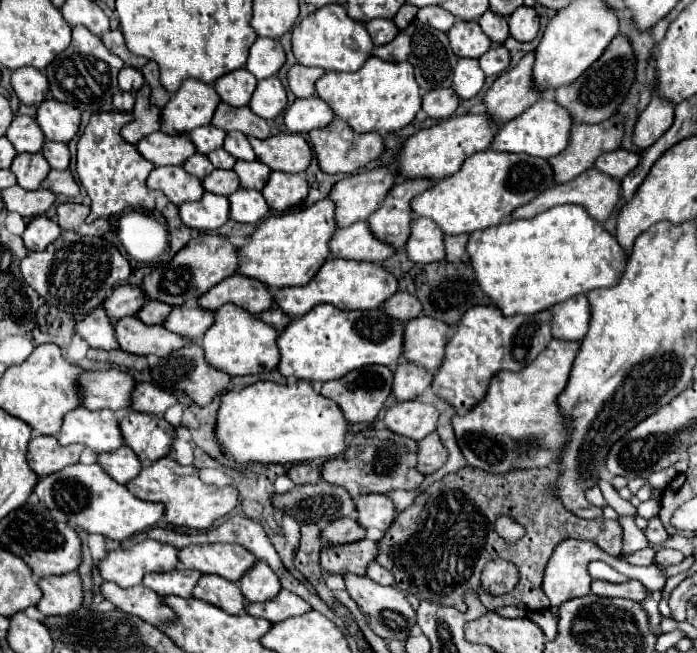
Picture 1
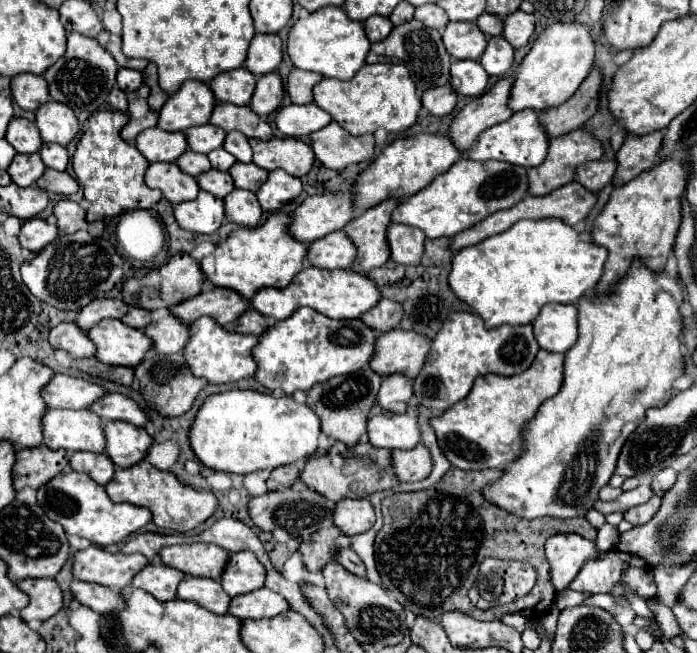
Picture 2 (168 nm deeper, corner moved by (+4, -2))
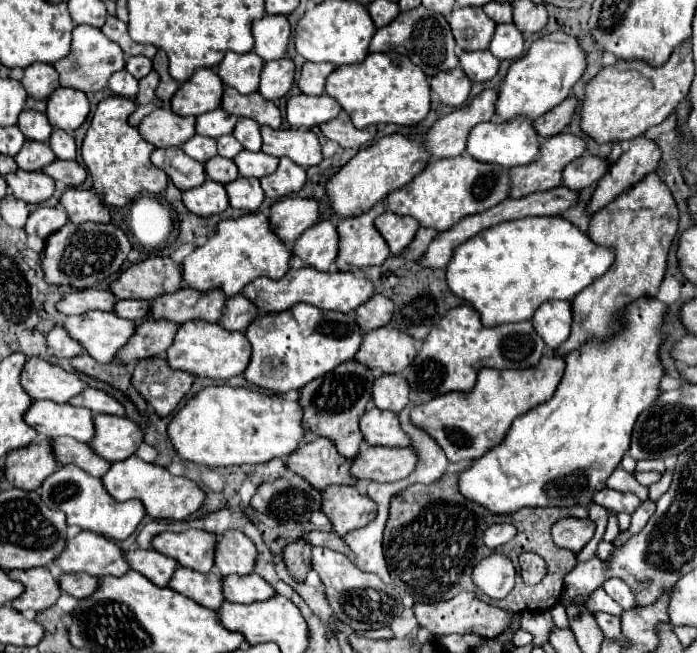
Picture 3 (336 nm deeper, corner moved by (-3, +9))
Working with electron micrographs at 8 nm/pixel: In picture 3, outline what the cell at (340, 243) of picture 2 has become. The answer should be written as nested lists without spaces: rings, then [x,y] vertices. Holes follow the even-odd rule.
[[[328,219],[318,221],[294,245],[294,255],[302,257],[308,265],[314,265],[318,271],[330,271],[338,253],[338,231],[336,225]]]

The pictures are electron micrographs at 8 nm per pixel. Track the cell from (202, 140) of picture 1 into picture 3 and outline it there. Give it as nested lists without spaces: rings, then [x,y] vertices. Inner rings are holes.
[[[214,109],[214,111],[204,113],[202,117],[196,119],[196,133],[218,139],[222,135],[232,133],[236,121],[238,121],[238,117],[222,111],[222,109]]]

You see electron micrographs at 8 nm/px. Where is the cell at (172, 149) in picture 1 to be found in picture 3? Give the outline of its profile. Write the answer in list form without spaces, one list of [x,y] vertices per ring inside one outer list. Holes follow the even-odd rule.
[[[168,107],[156,109],[140,123],[140,135],[154,147],[178,147],[184,145],[194,131],[194,117],[180,117]]]

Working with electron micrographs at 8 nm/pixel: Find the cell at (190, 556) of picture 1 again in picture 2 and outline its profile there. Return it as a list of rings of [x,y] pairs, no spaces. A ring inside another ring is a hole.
[[[203,542],[167,546],[159,550],[159,558],[165,566],[177,568],[189,576],[215,578],[215,580],[221,576],[227,556],[229,556],[227,550],[215,544],[203,544]]]

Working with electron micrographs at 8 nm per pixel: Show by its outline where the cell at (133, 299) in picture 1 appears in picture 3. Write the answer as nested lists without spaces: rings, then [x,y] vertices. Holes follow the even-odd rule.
[[[92,287],[62,297],[62,301],[58,301],[58,311],[64,315],[82,315],[94,309],[114,311],[114,305],[116,305],[116,297],[110,291]]]

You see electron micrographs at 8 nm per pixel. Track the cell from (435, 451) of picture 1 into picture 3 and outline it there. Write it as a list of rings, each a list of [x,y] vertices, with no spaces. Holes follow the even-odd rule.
[[[368,447],[356,455],[352,465],[352,475],[356,479],[370,481],[398,481],[412,473],[418,463],[418,453],[410,447],[390,449],[390,447]]]

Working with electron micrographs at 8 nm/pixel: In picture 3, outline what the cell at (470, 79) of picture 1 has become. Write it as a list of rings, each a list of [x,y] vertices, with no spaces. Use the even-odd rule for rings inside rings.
[[[464,51],[460,55],[460,67],[470,81],[488,81],[498,73],[500,61],[486,51]]]

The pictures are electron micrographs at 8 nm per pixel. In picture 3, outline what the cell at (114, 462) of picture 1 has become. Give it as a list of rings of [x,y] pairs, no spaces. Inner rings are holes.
[[[72,437],[52,439],[52,447],[54,447],[54,455],[56,455],[58,463],[62,463],[62,465],[76,463],[78,467],[82,467],[86,473],[90,473],[94,477],[102,477],[106,473],[106,469],[110,469],[110,461],[102,461],[102,457],[98,457],[90,449],[90,445],[86,445],[82,441],[74,441]]]

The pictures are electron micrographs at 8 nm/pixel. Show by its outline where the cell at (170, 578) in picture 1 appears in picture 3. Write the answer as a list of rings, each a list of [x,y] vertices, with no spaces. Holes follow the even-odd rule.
[[[156,549],[126,551],[126,561],[134,571],[142,573],[158,587],[166,587],[170,583],[170,577],[174,575],[174,569],[178,567],[178,563],[172,557],[166,557]]]

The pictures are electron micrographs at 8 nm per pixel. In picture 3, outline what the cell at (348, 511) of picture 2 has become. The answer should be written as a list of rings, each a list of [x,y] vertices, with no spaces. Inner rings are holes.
[[[330,485],[324,489],[322,509],[330,517],[334,531],[338,535],[346,535],[370,523],[378,505],[374,505],[374,501],[354,485]]]

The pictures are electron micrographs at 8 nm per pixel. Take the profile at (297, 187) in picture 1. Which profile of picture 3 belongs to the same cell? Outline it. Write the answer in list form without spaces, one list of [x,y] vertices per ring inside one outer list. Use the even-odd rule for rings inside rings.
[[[288,157],[280,159],[280,165],[272,175],[260,179],[268,199],[280,199],[284,195],[296,193],[304,185],[304,181],[306,181],[306,171]]]

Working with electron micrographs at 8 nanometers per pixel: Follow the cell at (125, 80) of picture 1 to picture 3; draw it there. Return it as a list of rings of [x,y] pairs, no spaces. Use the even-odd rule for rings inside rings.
[[[130,57],[126,61],[126,71],[136,77],[136,79],[142,79],[146,77],[150,71],[152,71],[152,61],[146,59],[146,57]]]

